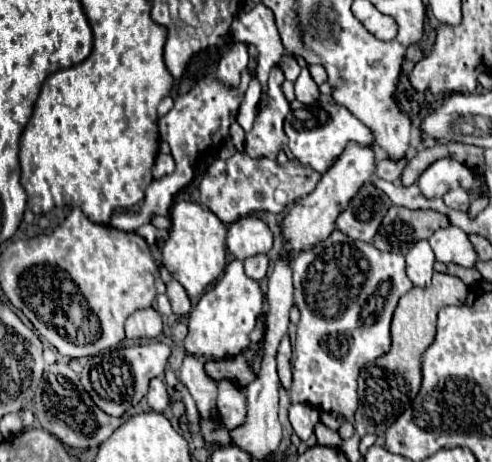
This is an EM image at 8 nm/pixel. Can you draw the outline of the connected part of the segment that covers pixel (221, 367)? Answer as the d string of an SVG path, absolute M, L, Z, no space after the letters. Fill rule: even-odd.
M266 313L258 317L256 329L250 333L250 345L240 355L236 355L234 359L206 361L204 363L206 375L214 381L228 379L238 387L246 387L246 383L252 383L256 379L256 373L252 371L252 363L262 353L262 343L264 343L264 321L266 321Z

